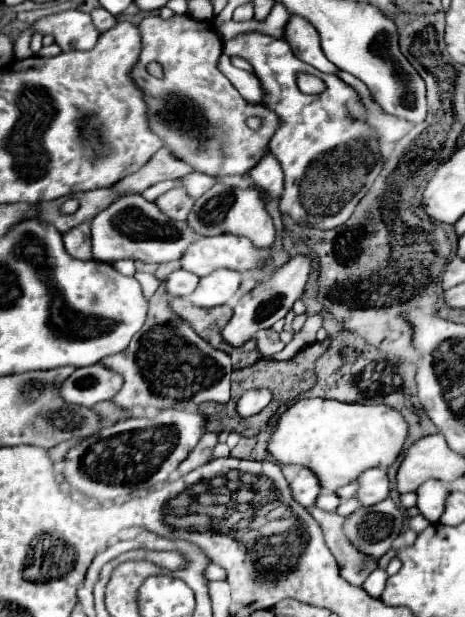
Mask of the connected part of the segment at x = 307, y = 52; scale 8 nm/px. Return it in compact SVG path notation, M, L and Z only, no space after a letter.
M291 16L287 30L285 30L285 40L289 42L293 54L297 54L299 60L311 64L313 68L325 72L325 74L337 74L339 68L327 60L323 54L323 48L319 44L319 34L317 30L305 22L305 18Z

